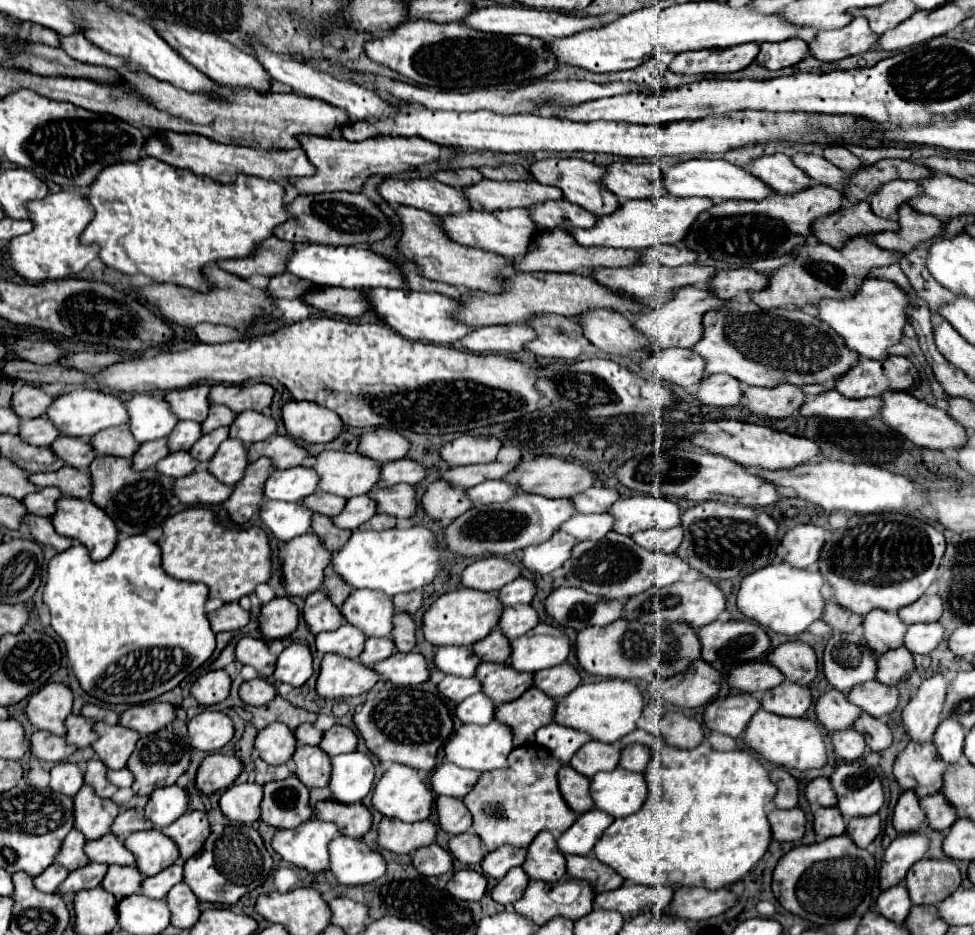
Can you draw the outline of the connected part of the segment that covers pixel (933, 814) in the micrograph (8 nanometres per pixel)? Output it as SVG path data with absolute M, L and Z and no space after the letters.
M934 794L934 796L926 796L920 800L920 806L924 808L926 812L926 818L928 818L928 824L932 830L948 830L954 820L958 818L956 816L956 810L954 806L950 806L950 802L944 798L944 794Z

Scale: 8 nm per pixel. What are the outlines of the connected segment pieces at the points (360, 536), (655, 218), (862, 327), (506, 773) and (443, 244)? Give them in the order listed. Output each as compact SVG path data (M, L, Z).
M412 526L406 530L382 530L382 532L362 532L362 530L354 530L352 536L348 538L348 542L338 550L332 552L332 568L336 568L336 574L354 590L358 588L370 588L370 590L382 590L386 596L394 596L400 592L412 592L416 588L422 588L426 584L430 584L434 580L434 576L438 574L438 560L440 560L440 552L436 546L436 538L434 534L424 528L424 526Z
M664 196L664 198L646 198L646 200L628 200L624 202L614 214L600 216L596 226L590 230L572 230L572 236L580 246L606 246L606 248L632 248L632 250L644 250L664 244L678 244L684 240L684 234L692 228L692 222L710 206L714 206L708 198L676 198L676 196Z
M868 278L852 298L820 300L816 308L820 310L820 320L828 322L842 338L846 338L850 350L856 350L864 358L884 360L888 358L888 348L900 342L904 328L910 324L908 310L912 308L912 302L908 294L892 280Z
M528 744L510 752L508 768L480 774L476 786L462 800L474 818L472 830L480 836L488 852L504 844L526 848L538 832L566 832L574 824L576 814L568 810L568 804L558 790L556 774L560 768L562 762L554 758L550 750L546 750L544 746Z
M400 206L396 212L402 220L402 240L398 248L400 252L404 252L406 258L412 258L420 266L426 278L454 284L454 286L464 286L468 290L482 290L490 294L492 292L500 294L504 290L504 274L514 268L512 260L506 260L504 256L492 252L456 244L444 232L440 216L432 216L424 210L416 210L408 206Z

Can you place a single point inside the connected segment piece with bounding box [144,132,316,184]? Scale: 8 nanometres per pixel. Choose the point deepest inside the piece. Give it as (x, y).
(222, 163)

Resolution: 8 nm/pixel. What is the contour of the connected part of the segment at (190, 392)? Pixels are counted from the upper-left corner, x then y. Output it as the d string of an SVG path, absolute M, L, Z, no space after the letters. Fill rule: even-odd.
M206 384L166 392L164 400L168 402L170 410L176 414L178 420L204 422L204 418L208 416L210 402L208 402L208 386Z

